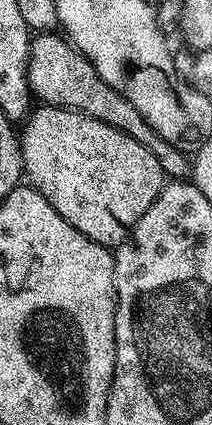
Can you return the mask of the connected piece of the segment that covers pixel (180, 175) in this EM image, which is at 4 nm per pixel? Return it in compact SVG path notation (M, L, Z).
M45 30L33 35L30 40L30 51L28 54L28 91L33 97L36 96L45 105L54 108L69 108L72 112L84 112L87 116L98 118L98 122L106 122L106 126L114 126L130 138L142 142L150 154L158 158L158 166L162 166L165 177L172 182L184 182L192 176L190 156L177 144L166 142L162 134L156 130L144 118L138 114L135 106L114 86L106 86L94 70L94 66L85 56L78 51L63 35L52 30Z

